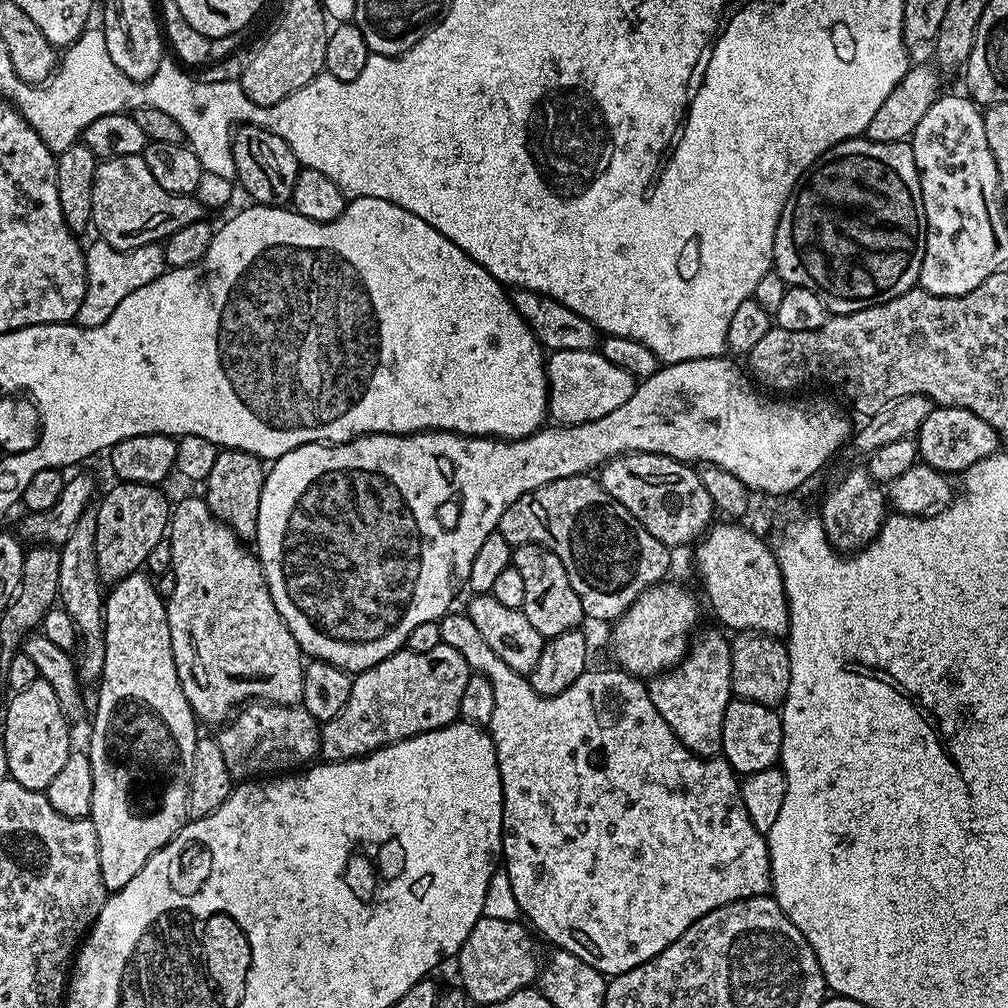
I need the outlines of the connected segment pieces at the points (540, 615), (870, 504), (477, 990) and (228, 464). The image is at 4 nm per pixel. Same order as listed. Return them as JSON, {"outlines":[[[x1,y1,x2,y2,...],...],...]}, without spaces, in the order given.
{"outlines":[[[517,544,512,554,511,567,522,574,526,594,522,611,526,622,530,622,530,626,534,626,538,634,551,638,579,629,580,623,585,623,582,602,578,602,578,594,574,594,574,586,570,586,566,566,562,566,558,554,540,544]],[[867,467,852,468,828,493,820,504,818,515,820,525,828,543,841,554,855,554,880,533,880,527,886,519,886,496,883,491,875,492,874,481,868,474]],[[483,915,478,922,474,922,474,930,470,930,458,953,458,984,469,1001,473,1005,486,1006,490,1002,502,1002,502,998,510,998,510,994,535,985,542,971,542,959,535,939,537,937,519,919,503,921]],[[239,448,221,450,214,462,214,470,210,470,206,481,208,509,239,540,255,541,258,530,258,502,262,498,265,475,266,468,260,457,251,456,248,452,241,452]]]}

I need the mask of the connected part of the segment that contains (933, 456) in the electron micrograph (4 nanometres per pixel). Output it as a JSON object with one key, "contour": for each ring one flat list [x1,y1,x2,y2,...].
{"contour":[[933,407,930,418,922,422,914,439,919,459,945,474,963,474,974,462,982,462,982,458,992,456,1001,447,1000,437,990,422,982,422,978,414,965,408]]}

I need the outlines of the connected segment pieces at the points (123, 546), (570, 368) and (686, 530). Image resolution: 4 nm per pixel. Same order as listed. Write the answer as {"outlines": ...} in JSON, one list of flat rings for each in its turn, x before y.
{"outlines":[[[127,482,113,485,104,497,99,497,100,508,95,509,96,565,101,581,108,586,145,567,147,556,165,539,170,523,170,503,157,485]],[[562,350,552,352,546,360,546,375,548,377,548,416,557,425,585,424,594,422,610,410,618,410,622,402,626,402,635,394,638,383,620,366,614,366,599,351,593,350]],[[630,452,623,456,613,456,599,469,598,481,612,500,617,500,663,544,691,545,699,541,713,523,712,499,710,494,706,494,699,475,687,463,672,460,669,456,659,456,653,452]]]}

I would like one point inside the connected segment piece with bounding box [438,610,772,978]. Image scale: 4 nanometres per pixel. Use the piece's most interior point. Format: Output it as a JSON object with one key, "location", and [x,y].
{"location":[617,838]}

